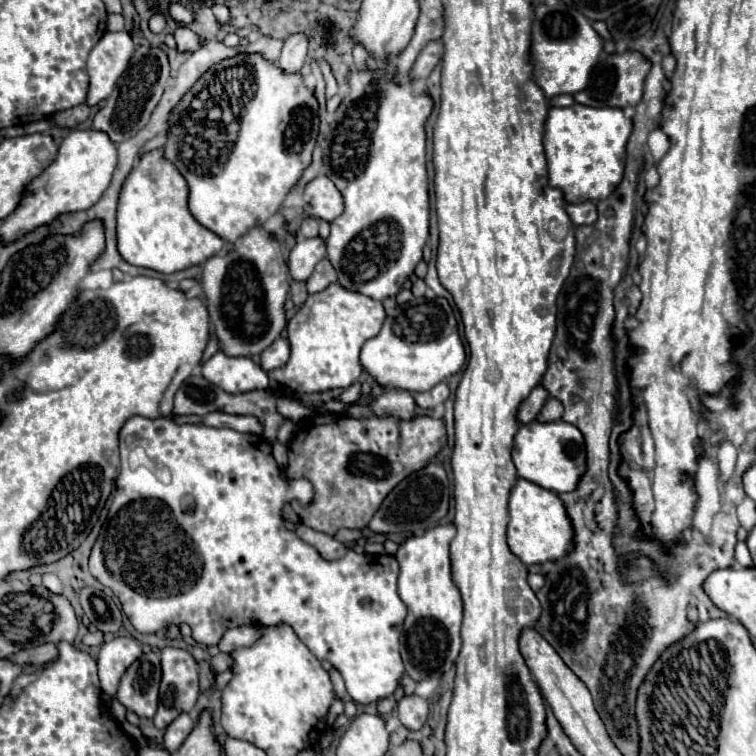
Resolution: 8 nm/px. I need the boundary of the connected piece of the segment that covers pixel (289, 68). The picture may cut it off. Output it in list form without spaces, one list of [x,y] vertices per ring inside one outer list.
[[[295,33],[285,39],[281,57],[277,65],[287,71],[287,73],[297,73],[301,71],[305,59],[307,59],[307,47],[309,47],[309,37],[305,33]]]

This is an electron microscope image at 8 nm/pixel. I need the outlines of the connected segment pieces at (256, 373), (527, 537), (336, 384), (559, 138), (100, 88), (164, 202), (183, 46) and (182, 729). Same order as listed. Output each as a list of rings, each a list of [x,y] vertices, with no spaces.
[[[217,351],[205,365],[203,377],[227,393],[267,389],[267,373],[247,357],[227,357]]]
[[[517,479],[511,499],[509,499],[509,529],[507,529],[507,543],[511,551],[525,563],[547,563],[557,561],[571,553],[575,529],[571,525],[571,519],[567,515],[567,509],[557,493],[543,489],[527,479]]]
[[[339,283],[309,295],[305,305],[287,323],[291,359],[283,369],[269,371],[269,391],[281,397],[297,397],[299,393],[347,389],[363,371],[359,363],[363,343],[379,333],[383,319],[385,311],[379,301],[347,291]]]
[[[551,107],[545,121],[545,153],[549,163],[549,185],[565,193],[567,203],[607,199],[623,179],[625,147],[633,121],[619,107]]]
[[[107,31],[101,37],[101,41],[93,47],[87,59],[87,73],[91,79],[87,93],[89,107],[97,105],[99,101],[111,95],[117,79],[127,69],[133,51],[135,47],[127,31],[115,31],[115,33]]]
[[[155,149],[141,157],[137,169],[133,169],[125,179],[117,207],[117,247],[127,263],[147,267],[159,273],[175,273],[191,265],[203,265],[209,257],[221,251],[225,241],[195,221],[187,207],[187,195],[189,189],[183,175],[173,167],[173,163],[163,157],[163,149]]]
[[[179,25],[173,35],[175,35],[175,41],[177,41],[177,49],[179,51],[195,51],[201,45],[201,37],[197,33],[193,33],[185,25]]]
[[[181,713],[167,729],[165,729],[165,749],[169,753],[177,751],[181,747],[181,743],[187,739],[187,735],[191,733],[191,729],[195,727],[195,719],[189,713]]]

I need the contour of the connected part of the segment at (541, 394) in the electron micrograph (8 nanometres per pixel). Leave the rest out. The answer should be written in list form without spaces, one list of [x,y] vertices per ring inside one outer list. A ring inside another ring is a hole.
[[[537,385],[537,387],[531,391],[531,395],[521,403],[521,407],[519,407],[519,421],[521,421],[521,423],[531,423],[531,421],[535,421],[537,413],[541,411],[541,407],[545,405],[547,399],[549,399],[547,389],[543,389],[543,385]]]

